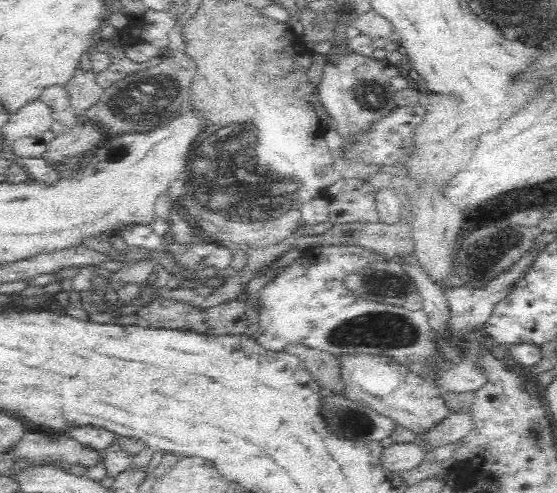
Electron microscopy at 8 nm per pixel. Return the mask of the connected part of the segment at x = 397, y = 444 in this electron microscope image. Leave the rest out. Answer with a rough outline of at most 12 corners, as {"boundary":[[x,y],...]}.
{"boundary":[[400,437],[383,448],[383,470],[414,469],[428,455],[422,447]]}

